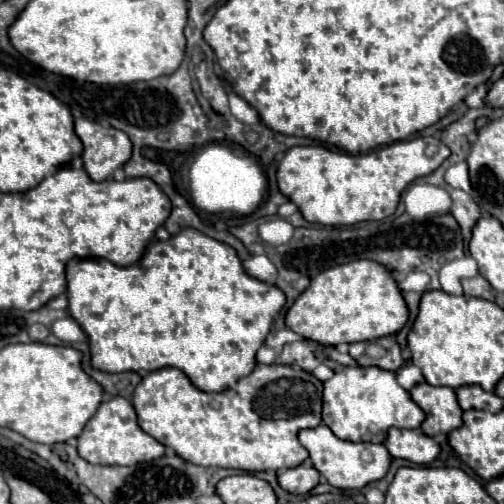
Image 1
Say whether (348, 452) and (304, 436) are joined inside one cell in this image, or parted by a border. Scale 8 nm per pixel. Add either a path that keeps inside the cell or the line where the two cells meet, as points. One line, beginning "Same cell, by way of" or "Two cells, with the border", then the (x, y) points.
Same cell, by way of (326, 441)

